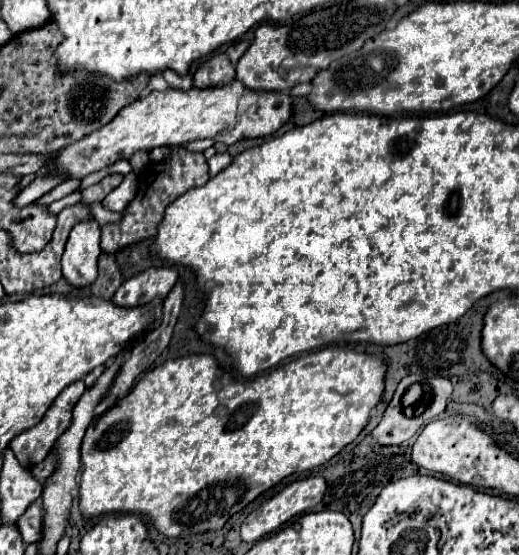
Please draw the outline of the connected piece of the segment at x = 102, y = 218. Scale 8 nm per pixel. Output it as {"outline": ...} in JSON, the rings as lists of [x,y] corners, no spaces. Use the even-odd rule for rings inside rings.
{"outline":[[[96,203],[96,205],[92,207],[92,213],[94,213],[94,219],[98,221],[100,227],[104,227],[104,225],[108,225],[108,223],[116,223],[116,221],[122,219],[122,213],[108,211],[108,209],[102,207],[102,203]]]}

